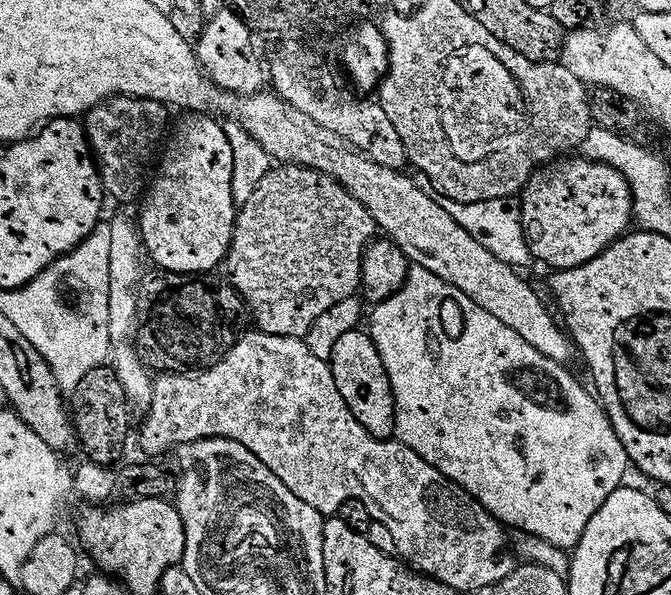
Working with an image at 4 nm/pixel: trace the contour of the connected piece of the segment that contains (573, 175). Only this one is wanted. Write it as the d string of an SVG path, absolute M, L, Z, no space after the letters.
M560 158L547 165L522 200L533 257L549 264L552 270L571 270L589 264L634 224L632 188L617 168L591 158L568 159L572 158Z

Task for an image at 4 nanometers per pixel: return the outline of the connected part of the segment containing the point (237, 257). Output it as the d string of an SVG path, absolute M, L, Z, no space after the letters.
M280 166L268 177L266 187L262 195L251 205L249 212L241 211L236 226L236 237L232 240L232 251L230 253L230 265L232 264L232 277L230 283L244 298L245 305L256 315L259 331L267 332L270 336L295 336L297 338L307 337L308 331L315 328L318 321L326 313L332 311L340 304L351 301L355 292L359 293L364 279L364 257L368 255L370 245L377 239L378 229L376 219L354 198L354 194L346 191L334 178L322 174L313 168L297 168L295 166Z

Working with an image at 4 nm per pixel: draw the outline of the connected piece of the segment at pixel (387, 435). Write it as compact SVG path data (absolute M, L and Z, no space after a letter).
M359 330L344 332L332 351L330 363L334 382L338 382L338 390L342 398L346 398L346 406L350 406L354 418L358 418L361 426L374 438L391 441L397 435L396 395L392 393L392 383L382 362L382 354L371 335Z

